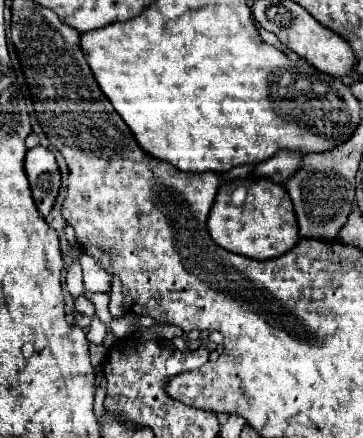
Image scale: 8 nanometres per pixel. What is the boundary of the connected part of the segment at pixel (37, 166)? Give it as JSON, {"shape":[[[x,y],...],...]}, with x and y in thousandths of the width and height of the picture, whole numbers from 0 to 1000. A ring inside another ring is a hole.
{"shape":[[[94,336],[72,345],[66,363],[66,390],[83,418],[83,436],[94,450],[94,463],[116,495],[132,491],[132,482],[149,468],[149,454],[165,432],[165,390],[154,377],[149,354],[127,336]]]}

